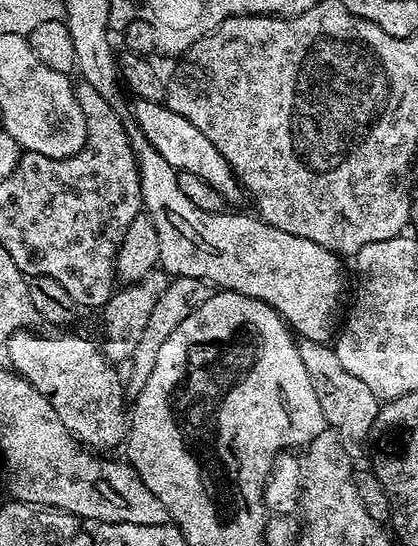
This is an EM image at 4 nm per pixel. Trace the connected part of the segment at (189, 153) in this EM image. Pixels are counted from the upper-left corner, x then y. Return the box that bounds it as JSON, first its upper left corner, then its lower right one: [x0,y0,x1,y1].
[133,99,243,204]

